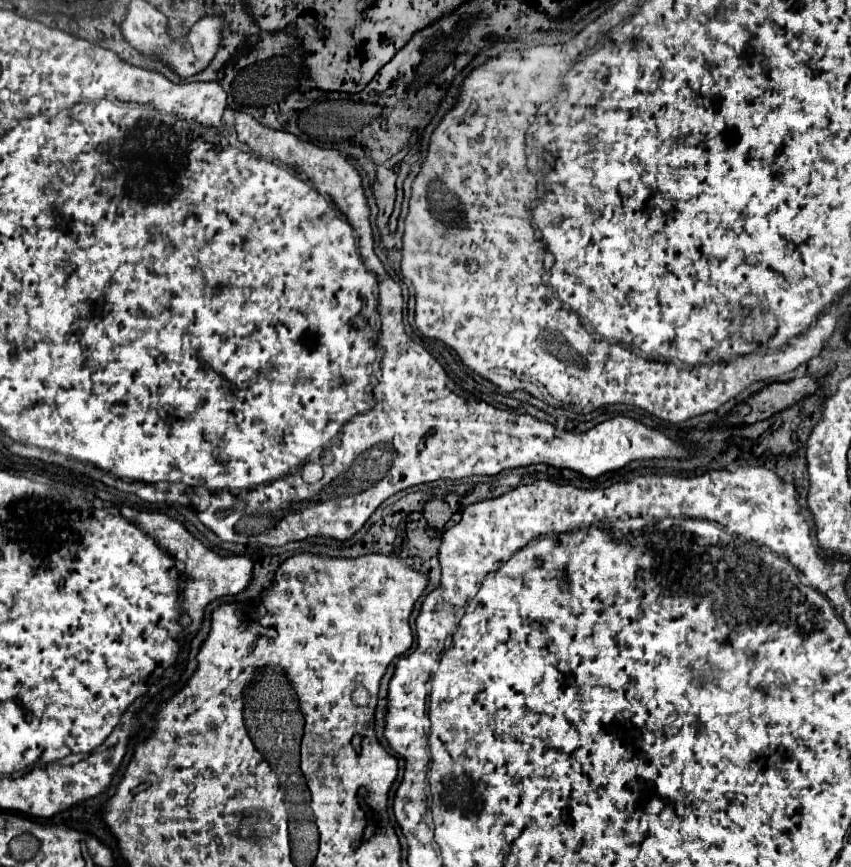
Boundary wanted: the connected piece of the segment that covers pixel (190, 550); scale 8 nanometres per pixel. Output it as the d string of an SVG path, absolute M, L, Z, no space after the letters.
M142 514L138 520L134 520L142 530L146 530L160 546L168 548L172 556L176 556L178 560L182 560L186 564L186 574L190 576L188 584L184 586L184 592L182 592L182 608L186 614L190 614L192 618L192 624L187 626L187 631L191 636L195 636L197 632L202 628L202 618L204 618L204 610L210 602L214 602L216 598L222 598L222 596L234 596L234 594L240 594L242 590L248 588L250 580L252 580L252 560L246 558L246 556L218 556L214 554L212 550L208 550L198 538L194 538L188 530L182 530L180 528L180 536L178 534L172 534L172 536L166 536L168 528L164 528L164 522L160 524L160 514Z

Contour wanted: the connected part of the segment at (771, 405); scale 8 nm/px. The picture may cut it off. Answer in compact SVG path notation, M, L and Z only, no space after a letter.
M810 376L794 378L790 382L772 382L766 388L752 394L750 398L746 398L746 404L750 406L750 414L744 416L744 422L754 424L760 420L766 420L772 414L796 404L804 396L814 394L816 390L818 390L818 384Z

